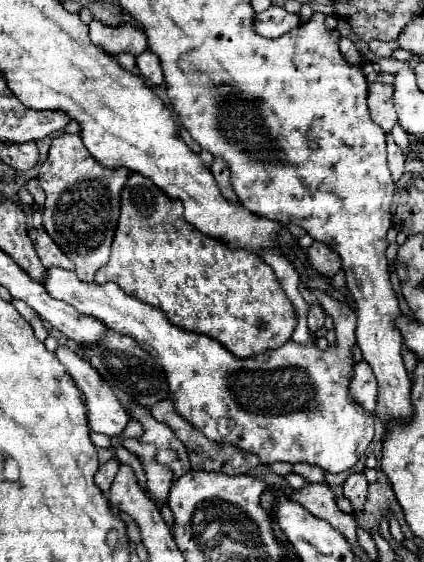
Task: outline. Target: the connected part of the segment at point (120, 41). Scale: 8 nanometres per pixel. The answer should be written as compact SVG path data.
M98 20L90 22L90 40L94 44L100 44L106 52L110 54L120 54L120 52L130 52L132 56L142 54L148 48L146 34L132 24L122 24L122 26L106 26Z

